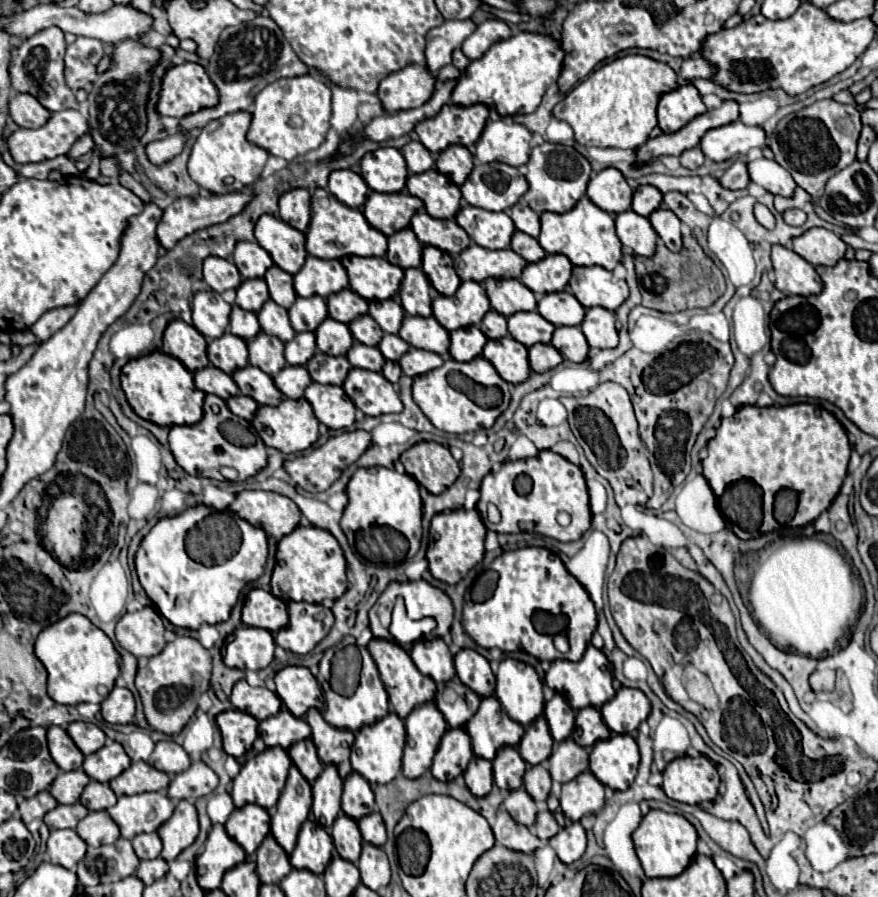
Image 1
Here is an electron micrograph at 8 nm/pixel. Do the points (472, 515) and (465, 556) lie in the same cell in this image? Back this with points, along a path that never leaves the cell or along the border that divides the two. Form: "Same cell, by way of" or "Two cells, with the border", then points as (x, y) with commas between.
Same cell, by way of (459, 531), (461, 557)

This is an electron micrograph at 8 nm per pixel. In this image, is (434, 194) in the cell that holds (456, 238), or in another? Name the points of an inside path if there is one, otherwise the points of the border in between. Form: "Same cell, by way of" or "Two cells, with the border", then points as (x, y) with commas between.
Two cells, with the border (424, 210), (430, 216), (432, 216), (432, 218), (439, 218), (440, 220), (456, 219)

